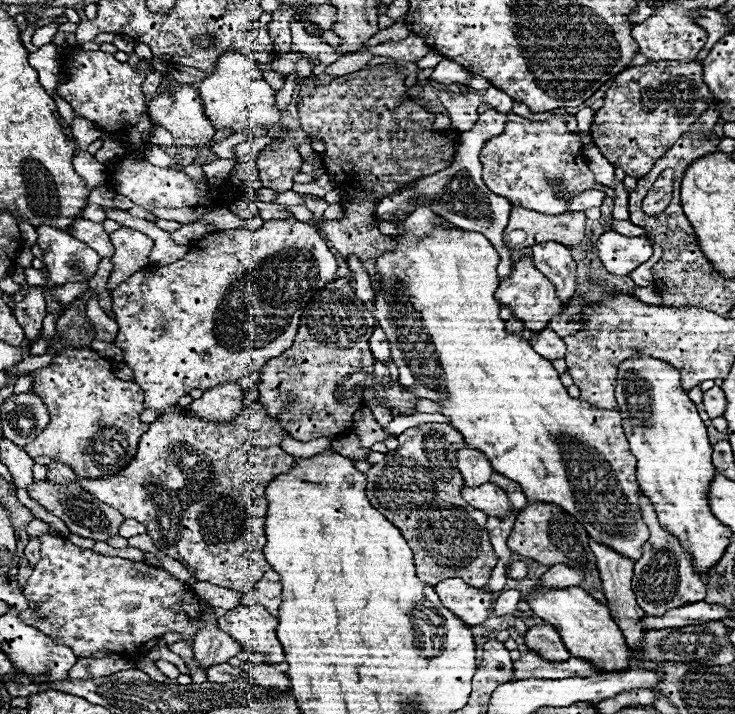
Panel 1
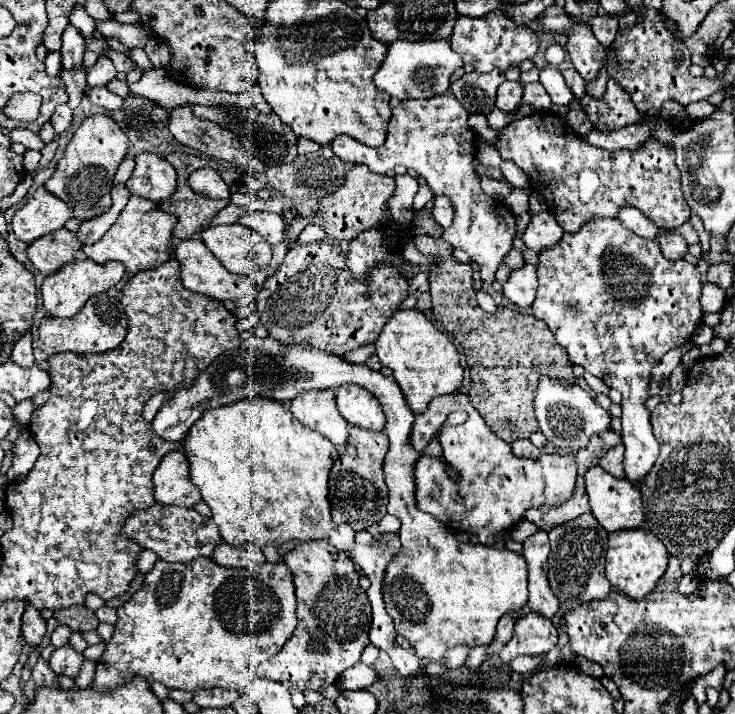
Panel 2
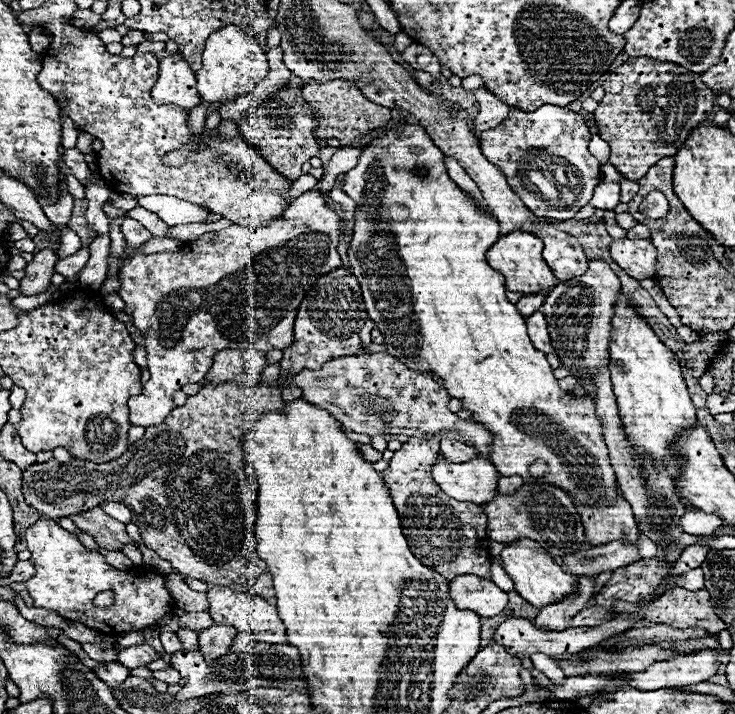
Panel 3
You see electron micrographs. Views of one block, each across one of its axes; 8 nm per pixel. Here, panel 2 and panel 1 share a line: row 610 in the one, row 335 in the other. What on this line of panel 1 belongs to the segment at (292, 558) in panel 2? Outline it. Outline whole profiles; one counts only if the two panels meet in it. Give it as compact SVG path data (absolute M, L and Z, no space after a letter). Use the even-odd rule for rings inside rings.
M346 278L328 282L328 286L316 292L312 302L304 308L294 346L262 368L256 382L260 402L268 416L278 420L294 440L308 442L316 438L336 438L352 430L354 414L362 408L362 398L348 392L340 398L336 388L356 370L372 374L376 358L370 352L368 342L376 326L374 320L376 318L356 298Z

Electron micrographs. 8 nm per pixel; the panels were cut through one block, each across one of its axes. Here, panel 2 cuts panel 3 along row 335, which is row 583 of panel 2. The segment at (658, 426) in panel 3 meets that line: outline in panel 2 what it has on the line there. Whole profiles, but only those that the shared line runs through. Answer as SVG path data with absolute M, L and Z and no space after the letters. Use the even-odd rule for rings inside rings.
M630 528L612 532L608 536L608 552L606 552L606 576L614 588L620 592L642 600L646 594L650 594L658 582L658 578L664 574L668 564L668 550L666 546L644 528Z

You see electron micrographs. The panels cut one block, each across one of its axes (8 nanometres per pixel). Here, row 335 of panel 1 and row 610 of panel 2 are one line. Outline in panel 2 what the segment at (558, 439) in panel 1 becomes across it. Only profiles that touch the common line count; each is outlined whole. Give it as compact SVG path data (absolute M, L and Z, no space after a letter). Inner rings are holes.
M252 336L232 352L218 356L198 374L194 384L168 390L168 400L162 404L150 426L158 438L178 442L208 408L258 396L286 402L306 390L326 390L342 384L358 384L372 392L386 414L384 432L390 438L390 450L384 460L388 512L400 518L402 552L386 566L382 594L396 632L410 642L418 658L428 660L440 660L446 650L458 644L480 646L492 642L500 616L504 612L520 610L528 600L526 562L522 554L506 548L458 542L452 530L416 508L412 464L418 458L418 452L408 446L414 412L408 408L404 394L392 378L370 370L366 364L348 364L338 356L320 352L308 344L280 344L274 338Z

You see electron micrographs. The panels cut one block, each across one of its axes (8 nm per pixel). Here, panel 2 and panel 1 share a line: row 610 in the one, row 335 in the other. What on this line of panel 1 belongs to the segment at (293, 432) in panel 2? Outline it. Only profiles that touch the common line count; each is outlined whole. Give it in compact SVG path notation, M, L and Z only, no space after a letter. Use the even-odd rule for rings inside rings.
M374 328L374 334L370 338L370 350L376 360L380 360L380 362L390 360L390 344L386 342L386 334L382 328Z

